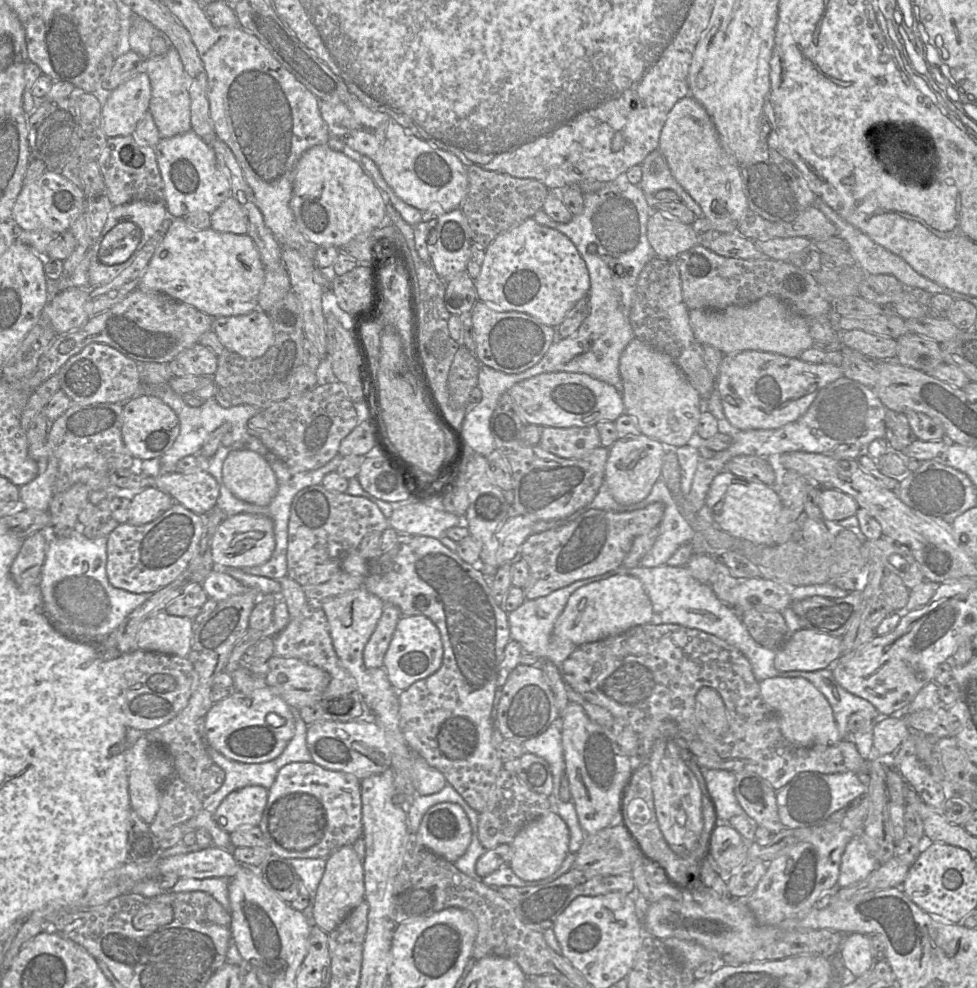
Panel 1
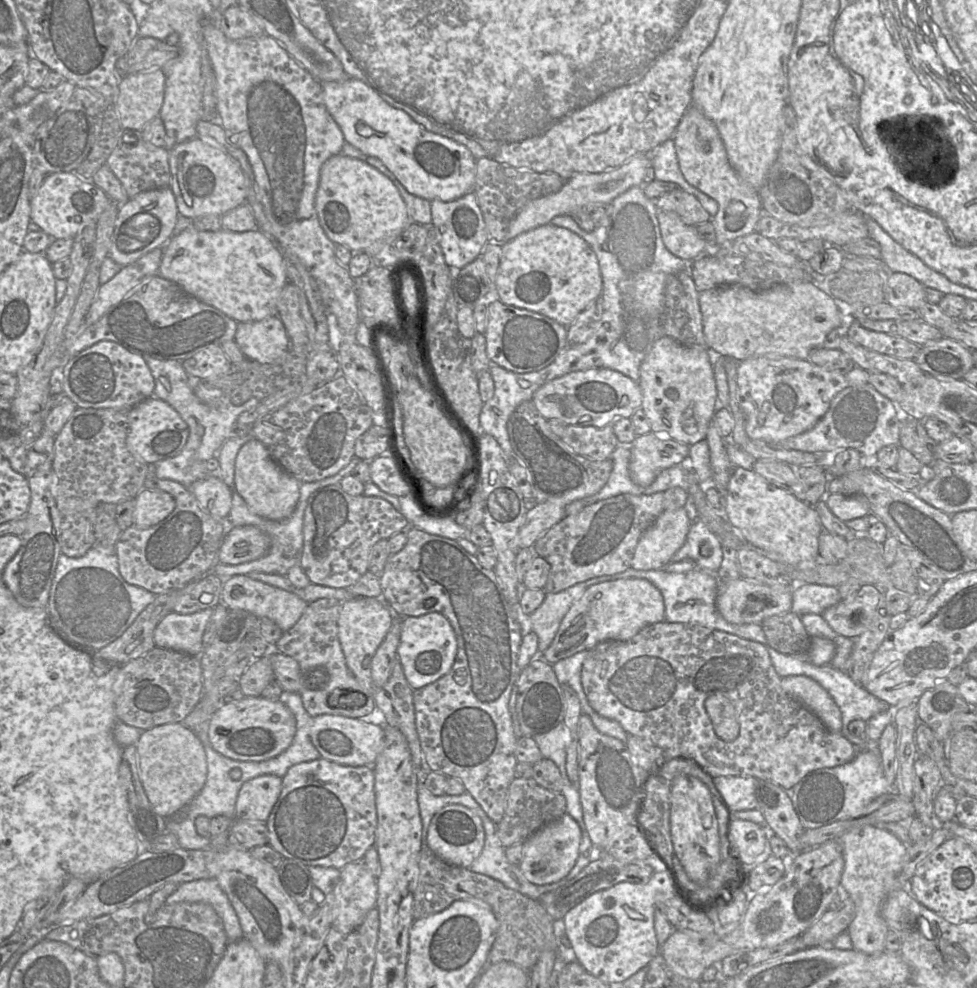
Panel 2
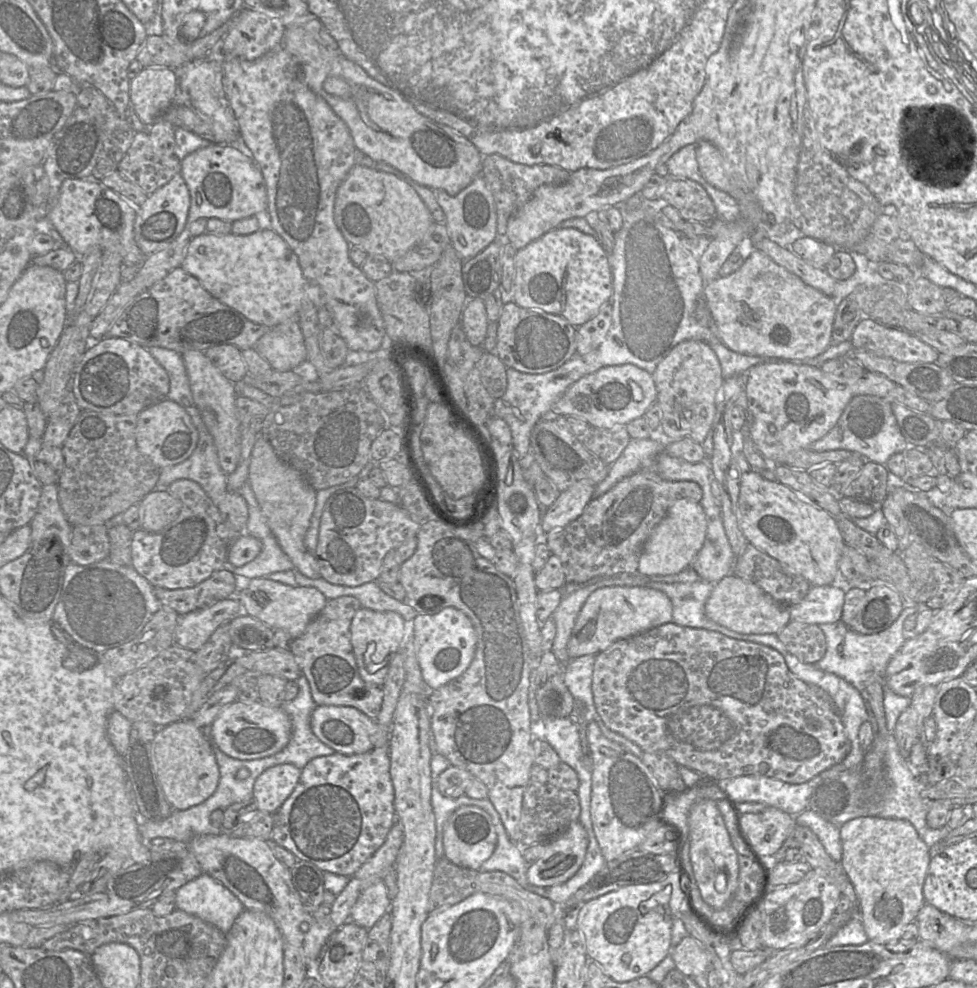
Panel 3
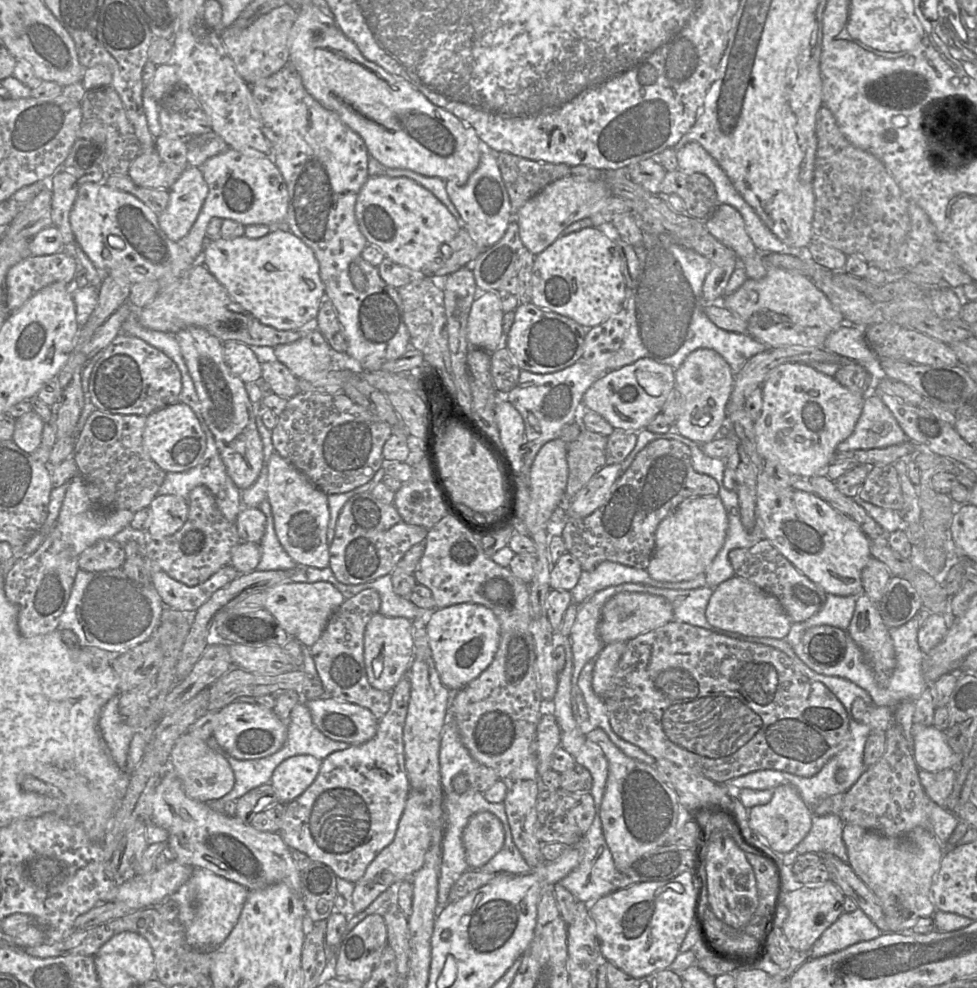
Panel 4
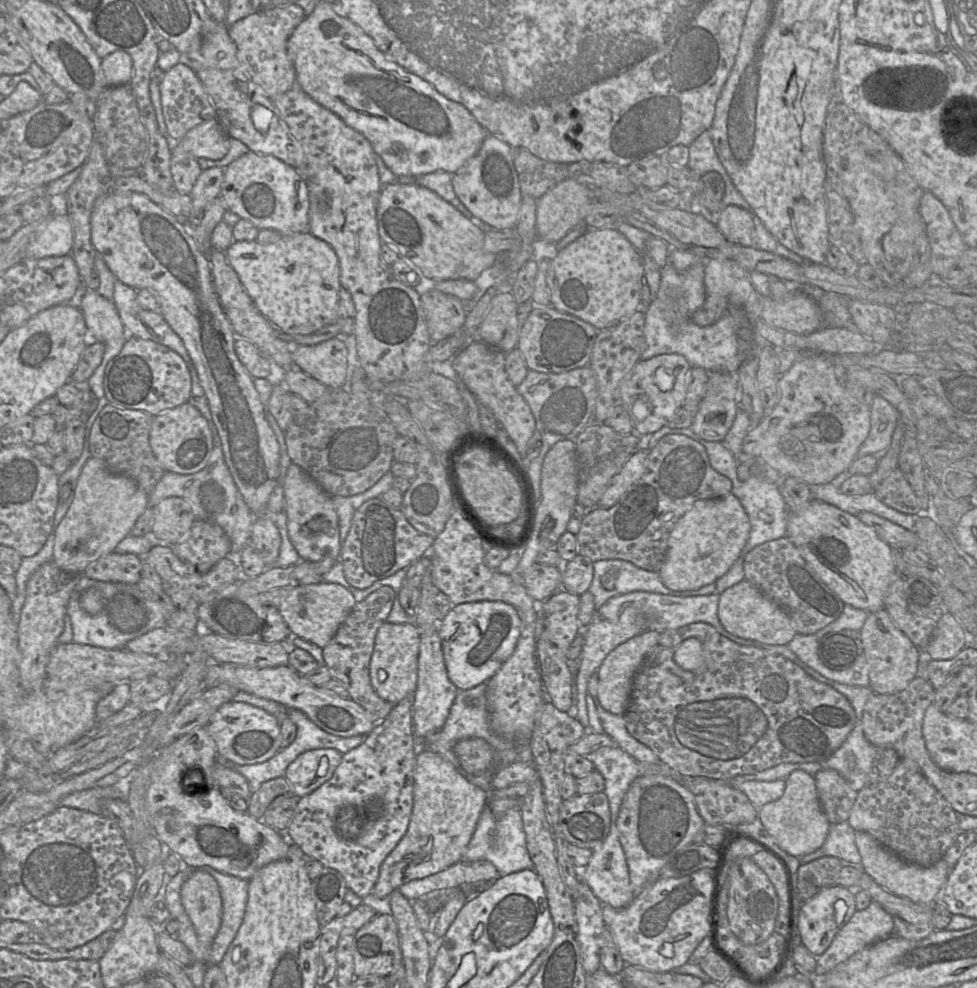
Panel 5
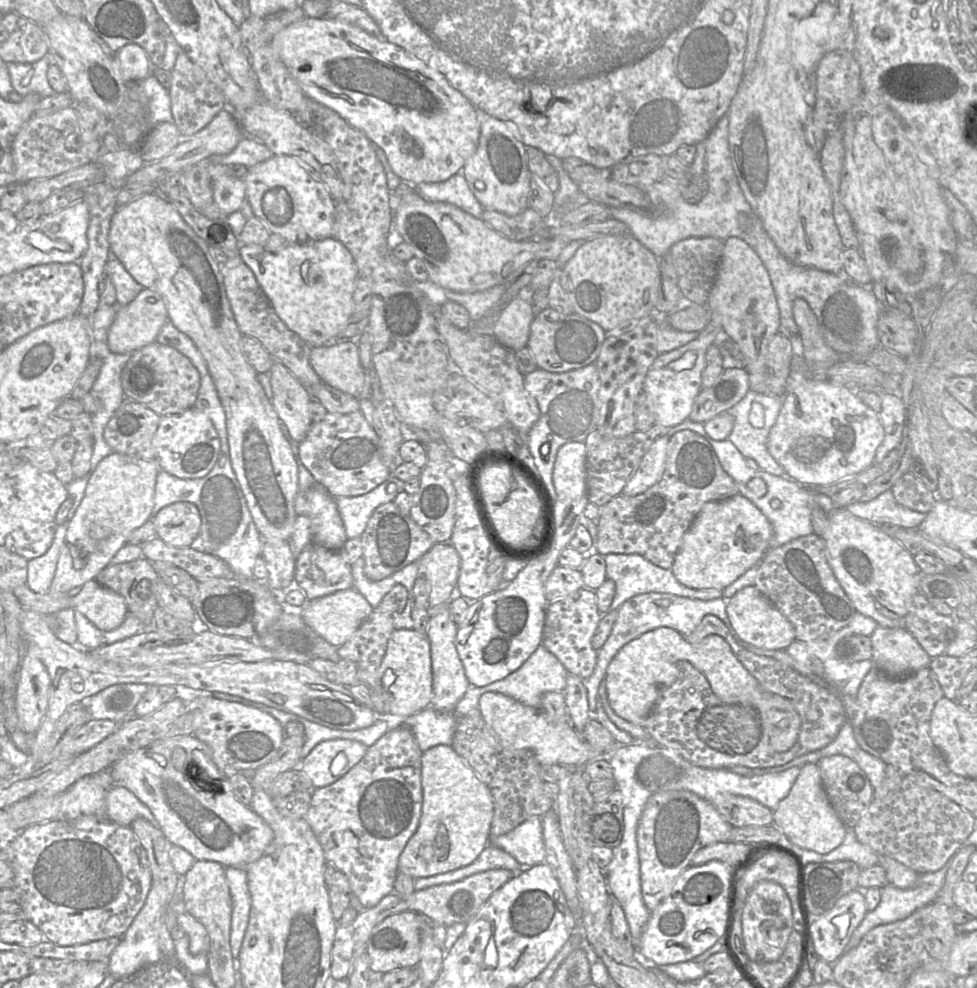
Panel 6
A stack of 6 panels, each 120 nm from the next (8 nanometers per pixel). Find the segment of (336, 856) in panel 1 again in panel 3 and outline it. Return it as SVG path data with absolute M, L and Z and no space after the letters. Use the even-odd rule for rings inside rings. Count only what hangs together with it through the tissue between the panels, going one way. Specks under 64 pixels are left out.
M383 880L365 888L351 910L350 921L365 929L371 928L379 918L389 913L391 900Z

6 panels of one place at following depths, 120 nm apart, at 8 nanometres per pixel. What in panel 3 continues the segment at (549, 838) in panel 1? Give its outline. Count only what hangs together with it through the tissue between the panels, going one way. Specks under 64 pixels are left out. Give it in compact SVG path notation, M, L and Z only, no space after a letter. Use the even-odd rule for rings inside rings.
M579 820L544 842L543 855L529 864L526 872L530 884L551 887L564 883L580 869L588 847L588 835Z

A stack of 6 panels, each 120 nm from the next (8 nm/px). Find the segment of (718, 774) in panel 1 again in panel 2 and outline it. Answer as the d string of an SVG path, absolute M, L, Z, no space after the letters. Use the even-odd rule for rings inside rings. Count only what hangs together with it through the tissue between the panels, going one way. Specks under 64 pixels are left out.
M719 776L713 778L727 815L732 812L757 809L755 777Z

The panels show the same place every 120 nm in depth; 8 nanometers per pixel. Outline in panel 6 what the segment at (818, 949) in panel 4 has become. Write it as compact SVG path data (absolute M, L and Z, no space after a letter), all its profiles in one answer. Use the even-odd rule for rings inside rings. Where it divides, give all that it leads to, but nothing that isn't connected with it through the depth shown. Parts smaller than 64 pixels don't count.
M948 861L936 872L918 874L918 879L915 885L908 889L900 889L892 885L883 887L881 890L880 903L874 910L867 912L860 925L851 935L846 950L855 948L861 942L863 937L873 928L903 920L913 914L916 910L935 900L944 885L949 867L950 863Z

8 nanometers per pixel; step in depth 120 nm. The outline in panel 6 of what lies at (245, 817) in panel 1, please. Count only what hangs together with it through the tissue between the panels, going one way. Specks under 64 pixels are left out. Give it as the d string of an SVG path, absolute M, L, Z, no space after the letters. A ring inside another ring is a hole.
M327 740L314 747L302 759L299 768L309 776L313 788L325 787L351 770L367 749L367 746L354 740Z

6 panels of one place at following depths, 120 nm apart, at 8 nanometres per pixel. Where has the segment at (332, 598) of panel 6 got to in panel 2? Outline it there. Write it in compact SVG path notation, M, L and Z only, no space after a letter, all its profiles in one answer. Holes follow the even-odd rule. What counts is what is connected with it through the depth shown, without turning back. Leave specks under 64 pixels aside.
M247 575L223 578L220 599L229 608L246 610L257 618L272 620L283 632L295 625L308 605L306 601L292 592L255 580Z

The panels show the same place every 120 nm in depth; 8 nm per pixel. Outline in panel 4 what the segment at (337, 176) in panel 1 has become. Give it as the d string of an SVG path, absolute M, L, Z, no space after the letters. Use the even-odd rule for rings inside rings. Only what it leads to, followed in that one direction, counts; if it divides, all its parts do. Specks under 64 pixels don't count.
M369 176L359 191L355 217L368 244L380 248L393 262L425 276L441 268L444 246L465 229L434 194L406 177Z

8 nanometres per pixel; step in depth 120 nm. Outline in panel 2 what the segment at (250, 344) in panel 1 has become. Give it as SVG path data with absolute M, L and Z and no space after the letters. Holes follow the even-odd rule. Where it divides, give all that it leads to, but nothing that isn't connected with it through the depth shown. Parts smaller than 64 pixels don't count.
M277 315L268 316L260 321L238 322L234 341L246 358L262 364L284 362L290 347L286 328Z

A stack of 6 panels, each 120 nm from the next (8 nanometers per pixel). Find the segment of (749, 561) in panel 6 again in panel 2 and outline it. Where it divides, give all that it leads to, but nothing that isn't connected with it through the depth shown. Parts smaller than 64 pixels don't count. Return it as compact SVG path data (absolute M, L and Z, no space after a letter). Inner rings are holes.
M685 508L662 513L640 537L631 568L662 570L684 544L691 523Z

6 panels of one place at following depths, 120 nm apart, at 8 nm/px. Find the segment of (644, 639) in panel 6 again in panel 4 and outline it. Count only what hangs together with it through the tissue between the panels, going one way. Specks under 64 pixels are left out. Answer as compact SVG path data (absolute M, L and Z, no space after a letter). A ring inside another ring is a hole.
M626 642L605 645L594 659L592 687L596 695L603 699L610 689L617 664L625 650Z

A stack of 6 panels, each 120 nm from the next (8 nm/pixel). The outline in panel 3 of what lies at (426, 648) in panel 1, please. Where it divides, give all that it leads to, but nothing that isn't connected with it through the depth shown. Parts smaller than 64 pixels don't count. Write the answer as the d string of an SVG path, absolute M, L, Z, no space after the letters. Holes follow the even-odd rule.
M446 607L433 615L418 614L412 621L412 633L422 678L432 690L461 676L474 658L475 629L470 619L456 608Z

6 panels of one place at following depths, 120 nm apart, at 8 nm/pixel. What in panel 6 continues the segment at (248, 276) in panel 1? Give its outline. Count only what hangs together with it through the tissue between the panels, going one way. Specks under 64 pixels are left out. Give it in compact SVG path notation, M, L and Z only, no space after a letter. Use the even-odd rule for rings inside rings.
M333 237L325 238L318 241L312 241L306 244L288 244L286 247L278 252L270 252L265 249L265 246L255 244L241 244L240 256L245 264L254 273L259 285L263 289L264 293L270 300L275 312L279 318L287 325L287 327L298 334L304 341L309 343L312 347L332 345L338 342L344 341L333 341L347 325L349 319L353 315L353 293L355 290L356 281L359 278L359 271L356 262L351 252L337 239Z

